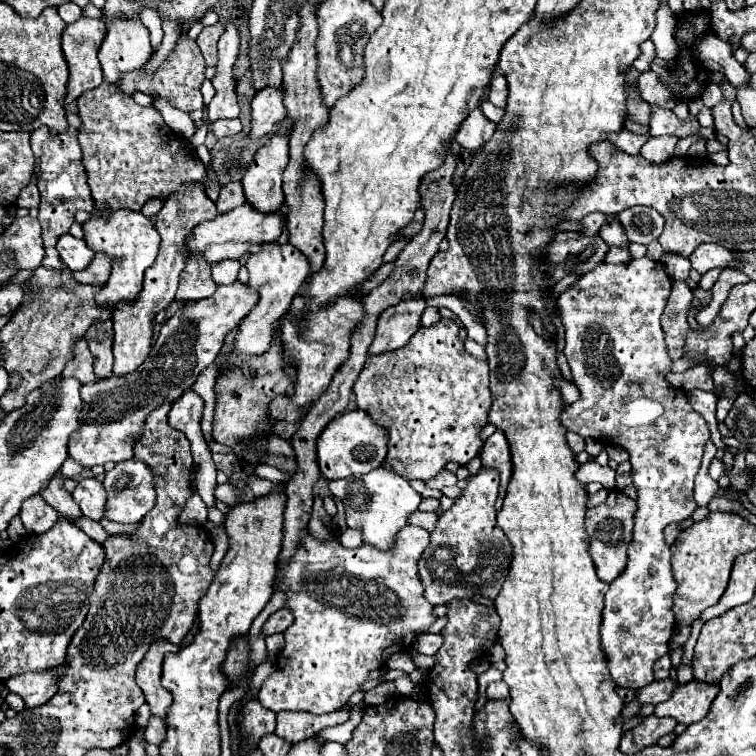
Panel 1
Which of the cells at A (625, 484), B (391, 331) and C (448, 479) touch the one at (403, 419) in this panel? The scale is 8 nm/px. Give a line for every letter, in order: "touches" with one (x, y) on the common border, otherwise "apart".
A: apart
B: touches (399, 348)
C: touches (434, 475)

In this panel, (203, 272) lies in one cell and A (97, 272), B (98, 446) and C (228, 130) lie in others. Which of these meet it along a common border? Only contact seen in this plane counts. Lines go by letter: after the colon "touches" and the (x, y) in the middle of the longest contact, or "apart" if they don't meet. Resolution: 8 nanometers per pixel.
A: apart
B: touches (202, 297)
C: apart

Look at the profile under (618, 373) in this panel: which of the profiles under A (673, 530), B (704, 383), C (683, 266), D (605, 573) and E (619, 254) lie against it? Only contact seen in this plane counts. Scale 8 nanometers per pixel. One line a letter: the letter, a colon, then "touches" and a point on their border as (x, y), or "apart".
A: touches (669, 524)
B: touches (673, 385)
C: touches (666, 271)
D: touches (629, 542)
E: touches (617, 263)

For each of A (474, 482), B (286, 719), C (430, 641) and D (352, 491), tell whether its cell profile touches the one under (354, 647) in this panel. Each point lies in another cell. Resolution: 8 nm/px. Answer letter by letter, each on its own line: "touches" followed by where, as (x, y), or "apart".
A: touches (418, 575)
B: touches (310, 711)
C: touches (416, 637)
D: touches (390, 545)

